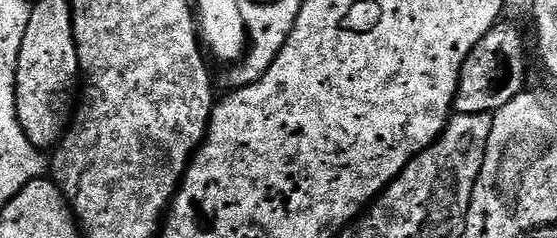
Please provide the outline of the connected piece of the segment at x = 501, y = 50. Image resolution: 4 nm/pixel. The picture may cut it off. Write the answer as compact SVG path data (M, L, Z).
M508 20L496 22L495 27L469 52L461 68L455 93L455 114L490 114L505 108L509 100L524 93L527 82L527 42L523 34Z

